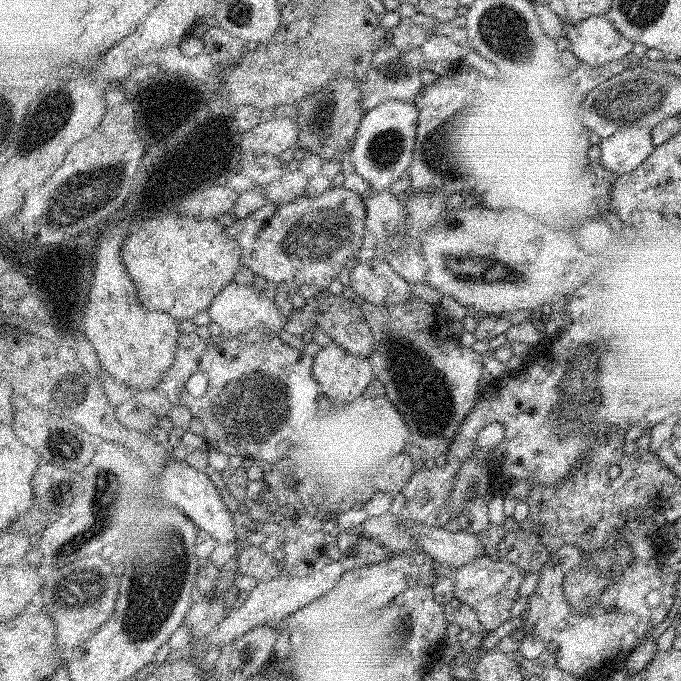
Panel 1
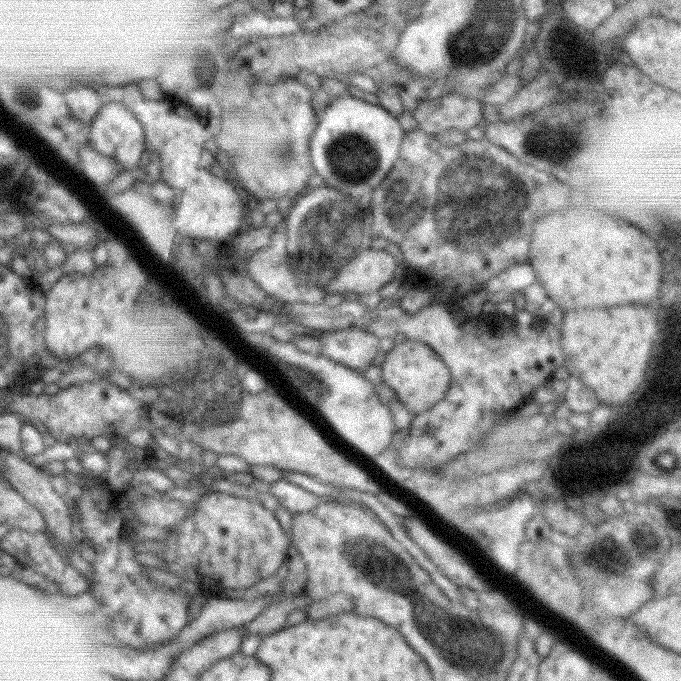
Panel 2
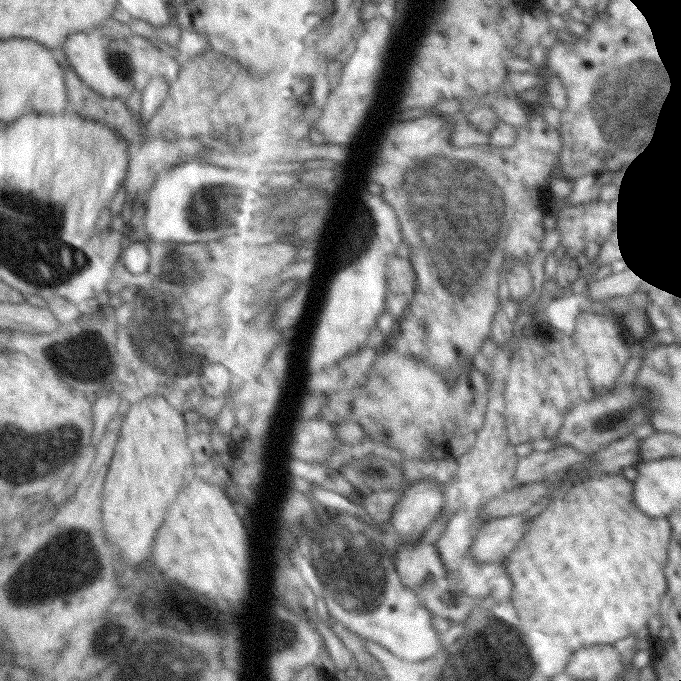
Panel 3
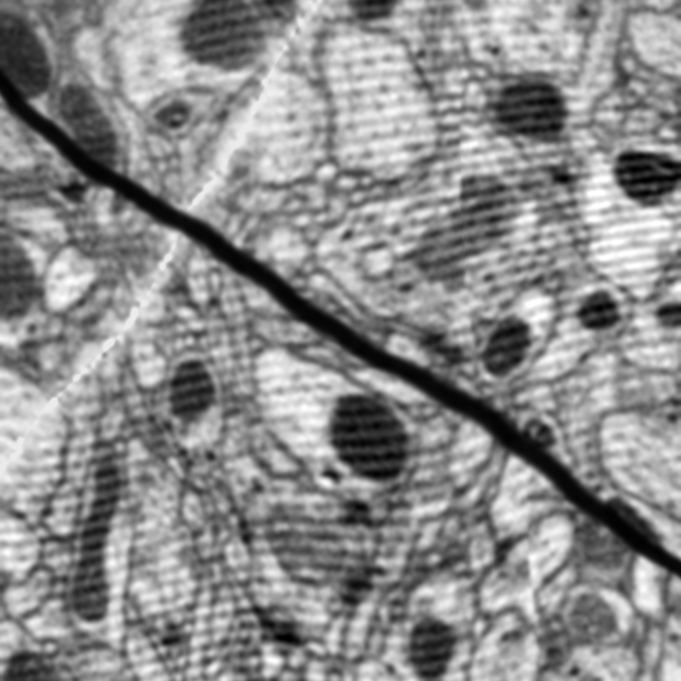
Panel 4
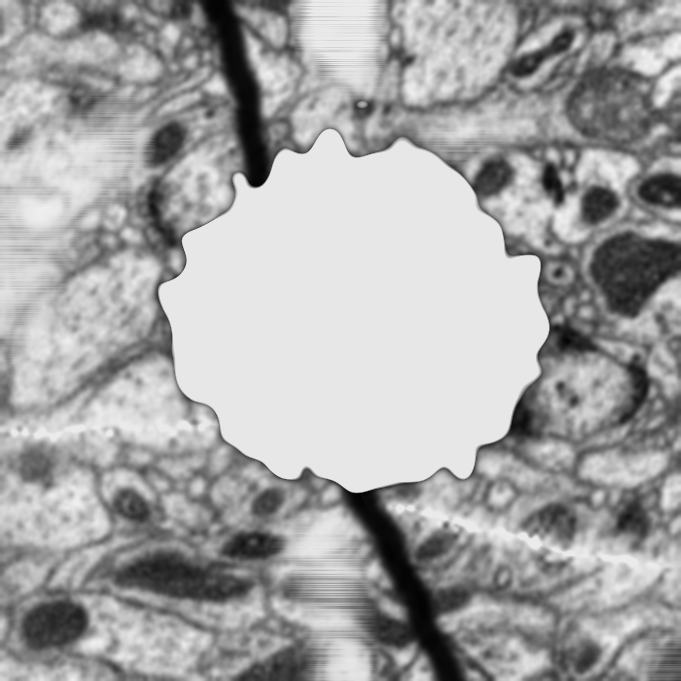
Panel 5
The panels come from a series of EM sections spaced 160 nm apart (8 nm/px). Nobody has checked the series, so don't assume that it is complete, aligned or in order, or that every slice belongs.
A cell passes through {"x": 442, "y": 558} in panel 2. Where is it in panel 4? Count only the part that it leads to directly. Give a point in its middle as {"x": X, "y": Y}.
{"x": 146, "y": 356}

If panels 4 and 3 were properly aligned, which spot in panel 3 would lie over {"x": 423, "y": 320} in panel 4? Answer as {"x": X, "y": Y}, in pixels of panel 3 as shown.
{"x": 216, "y": 300}

